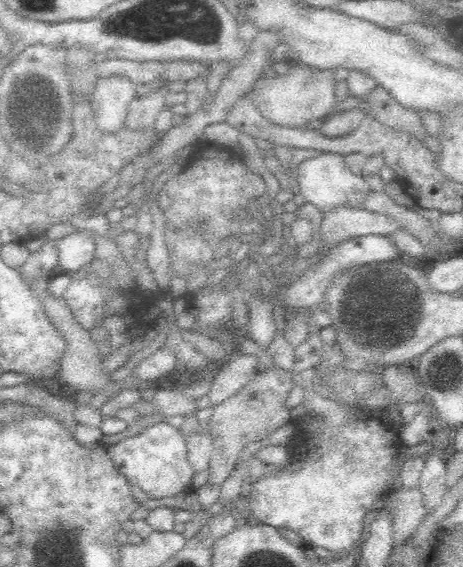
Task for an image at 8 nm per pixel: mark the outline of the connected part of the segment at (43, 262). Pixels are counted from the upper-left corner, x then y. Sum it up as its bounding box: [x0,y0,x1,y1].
[20,241,58,283]

